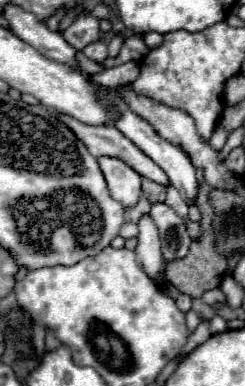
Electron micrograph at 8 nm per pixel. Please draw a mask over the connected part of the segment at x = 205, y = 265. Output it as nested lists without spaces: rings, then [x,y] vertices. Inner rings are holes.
[[[204,185],[202,187],[202,197],[198,197],[198,203],[196,207],[200,209],[200,229],[202,229],[202,235],[198,241],[192,241],[192,247],[188,251],[188,255],[184,259],[172,259],[166,263],[166,269],[164,269],[164,277],[166,277],[166,283],[174,285],[180,293],[192,297],[192,299],[198,299],[204,291],[208,289],[216,289],[220,283],[222,283],[222,277],[226,273],[226,261],[224,257],[220,257],[216,251],[214,251],[214,235],[212,235],[212,229],[210,229],[210,223],[212,223],[212,207],[208,203],[208,187]]]

